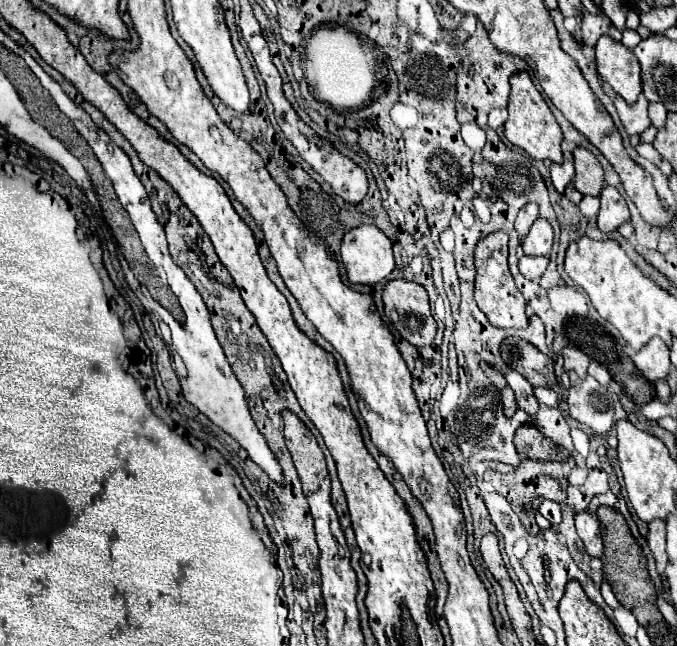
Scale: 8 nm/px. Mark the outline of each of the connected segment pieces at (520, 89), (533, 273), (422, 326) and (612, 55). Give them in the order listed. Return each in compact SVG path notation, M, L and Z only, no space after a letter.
M518 72L510 78L510 100L508 100L508 120L504 124L506 128L506 138L508 142L512 142L516 148L522 148L526 154L530 154L532 158L538 160L552 160L552 162L562 162L562 128L558 126L552 110L548 108L546 100L542 98L542 94L536 90L536 86L532 84L528 72Z
M522 256L520 262L518 262L518 266L520 266L520 272L522 272L528 280L538 280L538 278L544 274L546 266L548 266L548 256L540 256L540 258Z
M390 280L384 288L384 312L396 330L412 346L430 346L436 322L430 312L426 290L408 280Z
M602 36L594 48L596 66L600 78L614 88L618 96L628 100L628 104L636 102L640 88L640 62L634 52L626 48L622 42L612 40L610 36Z

